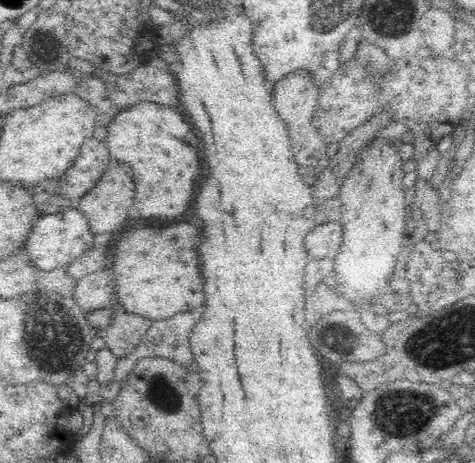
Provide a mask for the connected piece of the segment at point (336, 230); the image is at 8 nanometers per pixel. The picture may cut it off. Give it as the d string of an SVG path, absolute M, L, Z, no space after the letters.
M339 222L315 226L305 236L305 246L313 258L333 258L343 242L343 228Z

